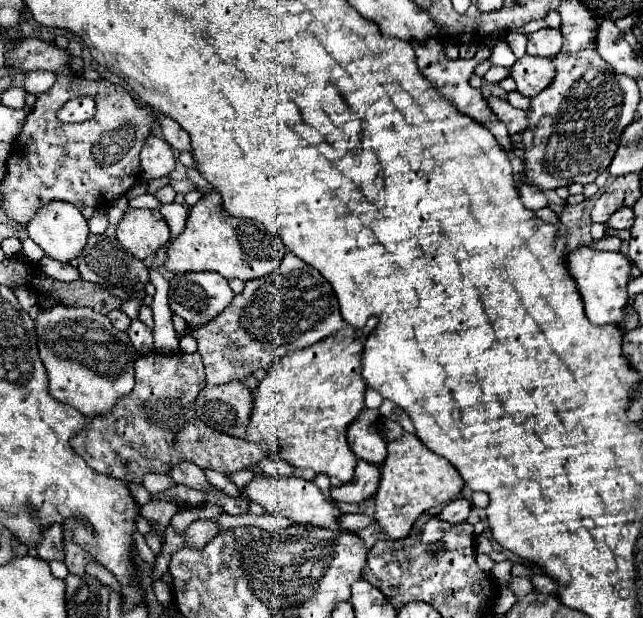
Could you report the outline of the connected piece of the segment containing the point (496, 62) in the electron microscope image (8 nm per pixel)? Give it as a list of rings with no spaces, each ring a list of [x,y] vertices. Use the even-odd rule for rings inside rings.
[[[499,40],[499,42],[491,48],[491,58],[489,58],[489,60],[493,62],[493,66],[505,66],[505,68],[509,68],[509,66],[515,62],[515,56],[513,56],[509,44],[507,44],[505,40]]]

